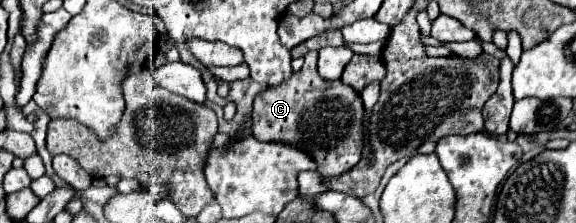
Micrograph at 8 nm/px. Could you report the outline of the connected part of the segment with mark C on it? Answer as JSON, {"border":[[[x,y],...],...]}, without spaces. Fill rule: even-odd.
{"border":[[[308,52],[304,56],[304,66],[296,72],[290,80],[282,82],[276,88],[266,88],[254,98],[254,112],[252,112],[252,134],[262,142],[288,142],[296,148],[312,154],[318,162],[318,172],[322,178],[334,178],[344,174],[346,170],[354,168],[362,158],[362,114],[364,106],[360,96],[354,88],[346,86],[344,82],[326,82],[320,78],[316,70],[318,52]]]}

